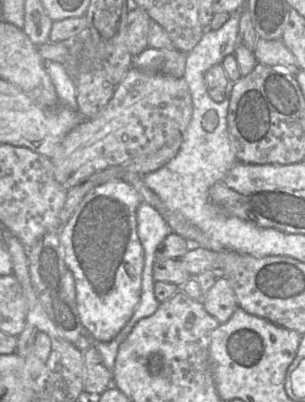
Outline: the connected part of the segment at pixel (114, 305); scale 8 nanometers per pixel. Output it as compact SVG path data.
M111 180L88 192L59 231L66 267L72 273L81 323L95 339L113 340L139 304L144 249L137 233L137 209L143 202L125 180Z

